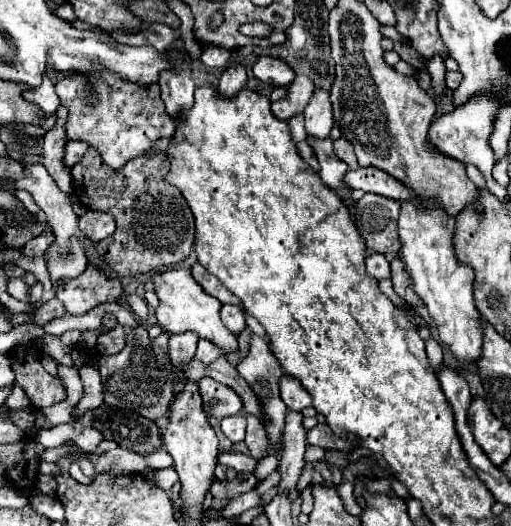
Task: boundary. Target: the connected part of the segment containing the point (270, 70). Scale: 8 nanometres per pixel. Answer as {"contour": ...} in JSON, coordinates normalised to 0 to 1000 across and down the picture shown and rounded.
{"contour":[[[511,106],[503,122],[495,125],[495,137],[511,156],[550,163],[550,167],[558,167],[562,160],[577,152],[577,137],[566,129],[566,122],[558,122],[546,110],[526,110],[526,106]]]}

